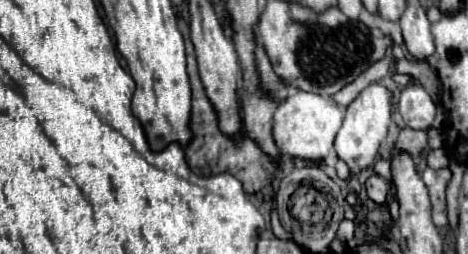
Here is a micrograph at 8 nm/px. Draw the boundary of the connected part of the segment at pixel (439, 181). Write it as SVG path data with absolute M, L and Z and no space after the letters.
M425 168L425 172L421 174L427 190L429 190L429 198L431 198L431 206L433 206L433 222L435 226L447 226L447 208L445 208L445 186L451 178L449 168Z

